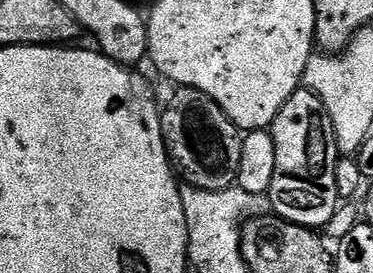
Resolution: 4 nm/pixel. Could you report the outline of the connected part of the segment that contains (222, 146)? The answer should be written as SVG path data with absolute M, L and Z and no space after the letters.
M181 87L173 92L172 100L168 104L166 102L163 104L160 124L164 147L168 150L168 158L171 159L179 178L187 186L211 191L221 191L233 186L238 177L238 164L242 162L244 135L240 128L234 125L234 121L230 121L230 117L226 117L226 113L213 99L206 97L206 93L193 87Z

